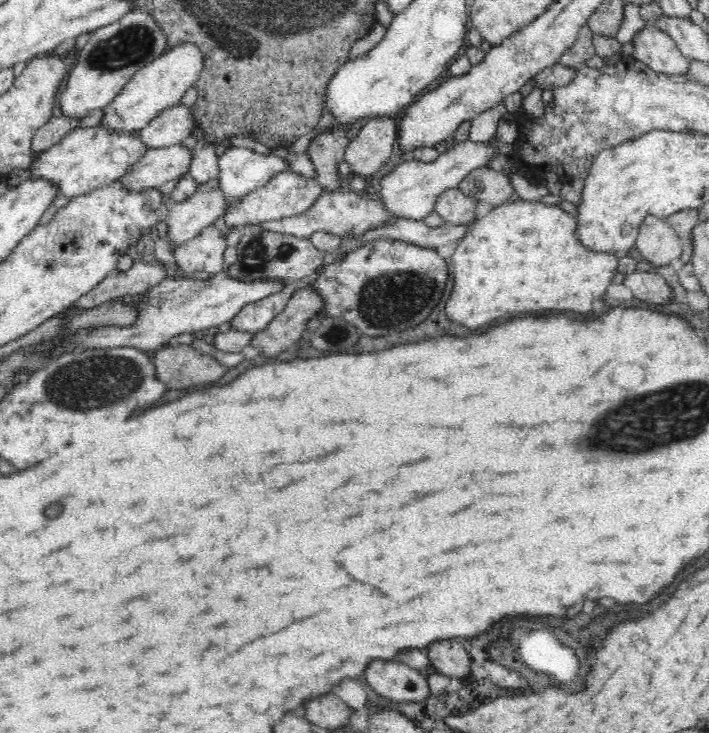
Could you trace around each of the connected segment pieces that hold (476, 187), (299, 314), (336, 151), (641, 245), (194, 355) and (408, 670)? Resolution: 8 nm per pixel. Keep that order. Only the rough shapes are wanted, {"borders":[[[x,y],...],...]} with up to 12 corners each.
{"borders":[[[488,166],[458,184],[465,195],[496,205],[516,200],[510,176]],[[310,287],[294,289],[284,310],[250,344],[267,357],[302,339],[325,315]],[[336,124],[307,148],[324,190],[347,188],[340,178],[354,125]],[[644,217],[635,247],[664,266],[682,256],[682,242],[663,218]],[[188,342],[151,353],[168,389],[222,378],[228,367]],[[396,659],[374,660],[363,674],[388,701],[420,703],[425,673]]]}

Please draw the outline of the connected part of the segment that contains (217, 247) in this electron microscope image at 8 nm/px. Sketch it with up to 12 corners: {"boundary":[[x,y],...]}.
{"boundary":[[212,225],[172,251],[184,272],[224,270],[226,238]]}

